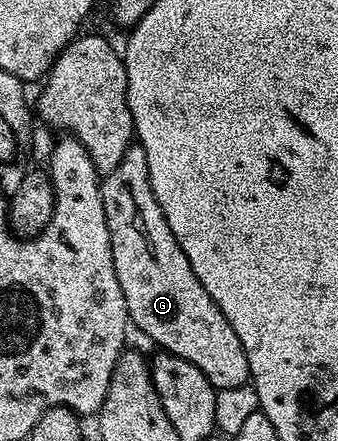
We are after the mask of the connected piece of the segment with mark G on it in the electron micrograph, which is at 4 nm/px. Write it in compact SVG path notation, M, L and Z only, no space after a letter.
M131 142L124 157L120 157L120 165L116 165L116 169L112 169L112 173L101 180L101 185L104 217L108 221L108 233L112 241L112 261L116 265L116 281L120 281L120 289L124 293L129 322L133 326L135 323L165 354L175 355L196 365L196 369L209 377L215 389L247 383L250 370L244 345L240 345L240 337L232 333L232 325L228 325L224 313L220 313L208 289L204 289L196 273L192 273L192 265L188 265L184 249L180 249L176 237L172 237L172 229L168 229L168 221L152 193L148 157L141 143Z

